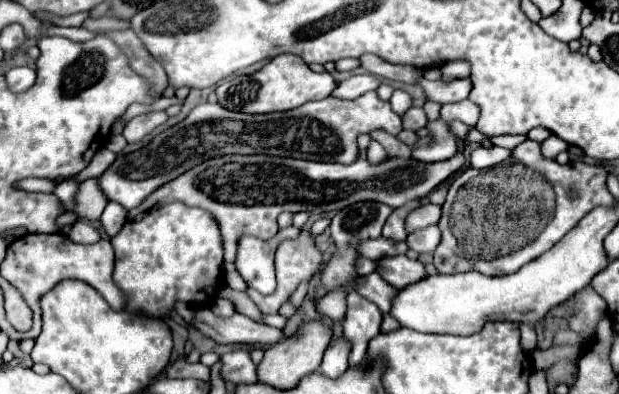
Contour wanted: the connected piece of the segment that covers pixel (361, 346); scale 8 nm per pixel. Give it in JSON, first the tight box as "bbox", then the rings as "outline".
{"bbox":[343,292,383,366],"outline":[[[349,292],[347,296],[347,314],[343,322],[343,338],[351,344],[349,352],[349,364],[359,366],[367,360],[367,346],[369,340],[375,338],[381,330],[383,314],[375,304],[369,300],[363,300],[357,292]]]}

